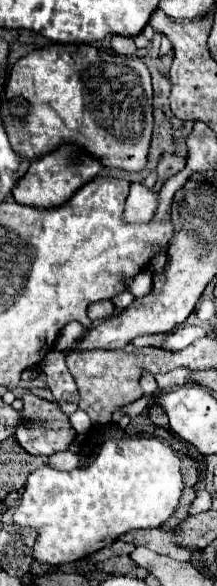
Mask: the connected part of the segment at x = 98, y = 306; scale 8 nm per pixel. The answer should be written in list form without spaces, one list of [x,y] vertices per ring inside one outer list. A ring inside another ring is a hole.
[[[98,301],[98,303],[92,303],[92,307],[88,307],[88,317],[90,319],[104,319],[112,313],[114,313],[112,301]]]

